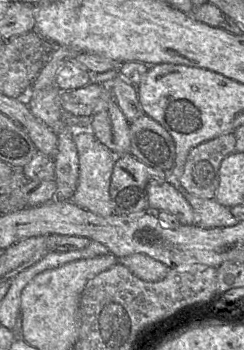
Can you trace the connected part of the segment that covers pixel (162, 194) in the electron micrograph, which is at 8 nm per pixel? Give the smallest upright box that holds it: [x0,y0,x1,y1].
[146,179,195,225]

